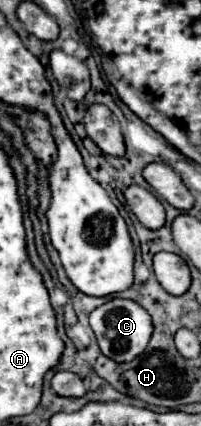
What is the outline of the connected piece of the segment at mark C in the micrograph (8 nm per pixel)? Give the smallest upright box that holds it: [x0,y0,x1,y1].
[91,299,153,363]

